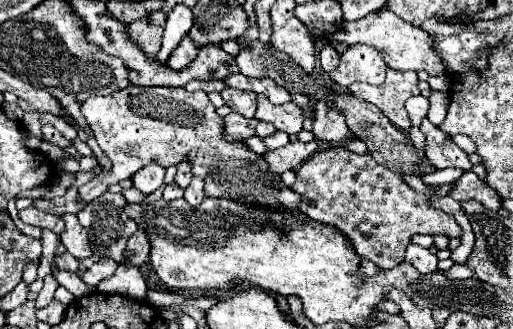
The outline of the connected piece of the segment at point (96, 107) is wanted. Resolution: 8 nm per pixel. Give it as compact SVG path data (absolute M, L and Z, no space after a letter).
M128 86L126 90L118 90L108 96L92 96L82 104L82 114L86 116L98 146L110 158L112 166L98 174L94 180L80 186L80 198L84 204L94 200L96 196L104 194L112 184L122 182L124 178L132 178L142 166L150 162L158 162L162 166L178 164L188 160L192 164L192 174L204 180L204 192L210 198L226 198L242 204L260 204L270 206L276 210L290 210L292 214L302 214L300 210L300 194L296 194L290 186L280 180L280 174L270 172L270 166L260 154L252 152L242 140L228 140L222 116L216 114L216 108L208 100L206 92L186 92L184 88L134 88Z

